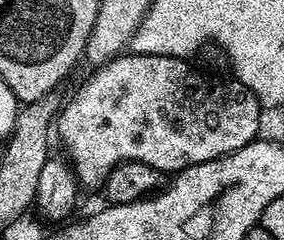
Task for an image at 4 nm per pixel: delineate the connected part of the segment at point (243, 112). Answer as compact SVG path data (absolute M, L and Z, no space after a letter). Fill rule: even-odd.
M124 53L118 55L116 59L111 59L101 67L96 67L90 73L91 76L79 87L79 92L71 100L62 104L61 110L57 115L57 131L59 127L59 139L67 146L66 154L69 156L69 162L75 172L75 178L79 180L84 188L95 187L102 188L103 182L107 180L107 175L118 163L125 161L141 161L145 165L153 165L159 171L164 173L178 173L184 171L187 167L192 167L205 161L220 159L222 155L233 153L245 145L255 142L259 131L259 111L261 104L259 99L247 90L244 83L227 79L206 79L195 67L190 67L187 59L174 59L168 55L136 55L134 53Z

